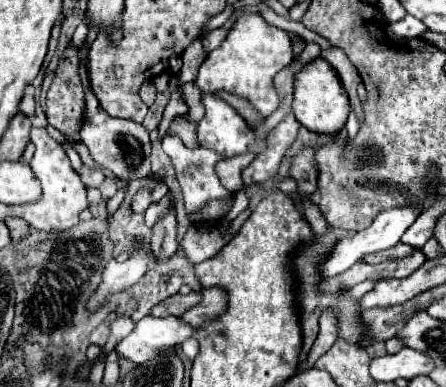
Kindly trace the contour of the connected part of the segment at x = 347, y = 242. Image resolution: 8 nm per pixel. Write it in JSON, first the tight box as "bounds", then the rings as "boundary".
{"bounds":[319,203,421,279],"boundary":[[[411,203],[411,205],[403,205],[403,207],[393,207],[393,209],[385,209],[385,211],[381,211],[365,231],[355,233],[351,239],[341,239],[341,241],[337,241],[335,249],[333,249],[333,251],[329,253],[329,257],[319,265],[323,277],[325,277],[325,279],[335,277],[335,275],[347,271],[349,267],[353,267],[353,263],[361,261],[363,255],[367,255],[367,253],[375,253],[375,251],[383,251],[383,249],[389,249],[389,247],[397,245],[397,243],[401,241],[401,235],[407,231],[407,227],[411,227],[411,223],[419,217],[419,213],[421,213],[421,209],[419,209],[417,203]]]}

